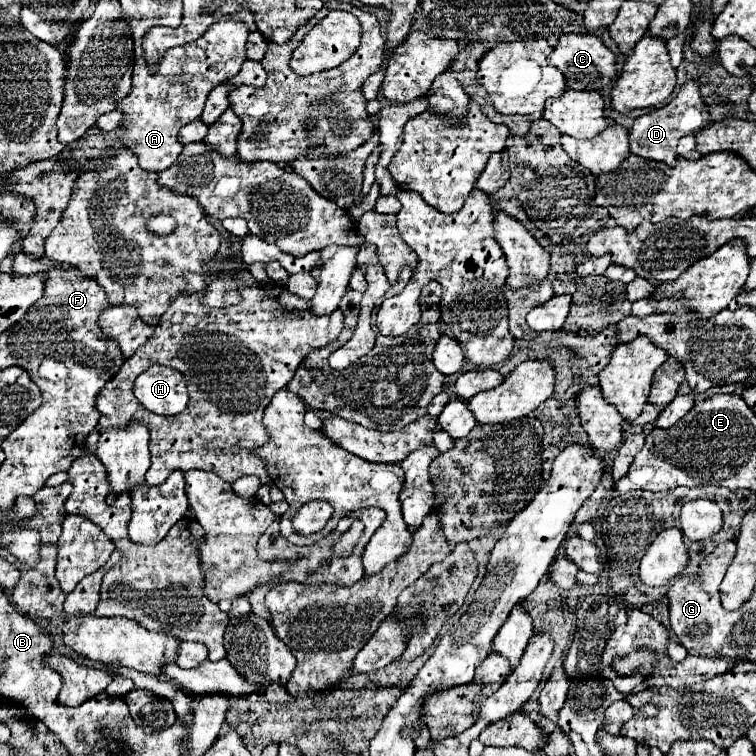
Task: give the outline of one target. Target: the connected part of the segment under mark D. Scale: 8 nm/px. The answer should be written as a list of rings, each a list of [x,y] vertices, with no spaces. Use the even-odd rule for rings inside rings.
[[[687,81],[679,89],[677,97],[671,103],[667,103],[665,107],[653,109],[651,113],[645,113],[645,115],[635,119],[635,123],[633,123],[631,131],[629,131],[631,153],[639,155],[639,157],[645,157],[645,159],[663,161],[669,167],[673,167],[675,161],[677,161],[677,141],[683,135],[697,133],[707,125],[709,125],[709,111],[707,111],[707,105],[701,99],[699,85],[695,81]]]

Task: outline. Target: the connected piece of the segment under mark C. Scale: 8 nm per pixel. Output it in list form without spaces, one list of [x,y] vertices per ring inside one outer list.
[[[575,33],[561,35],[557,47],[549,55],[549,61],[565,75],[567,89],[577,89],[577,91],[595,89],[595,91],[601,91],[617,77],[615,55],[611,53],[609,47],[605,47],[605,43],[597,35],[575,35]]]

